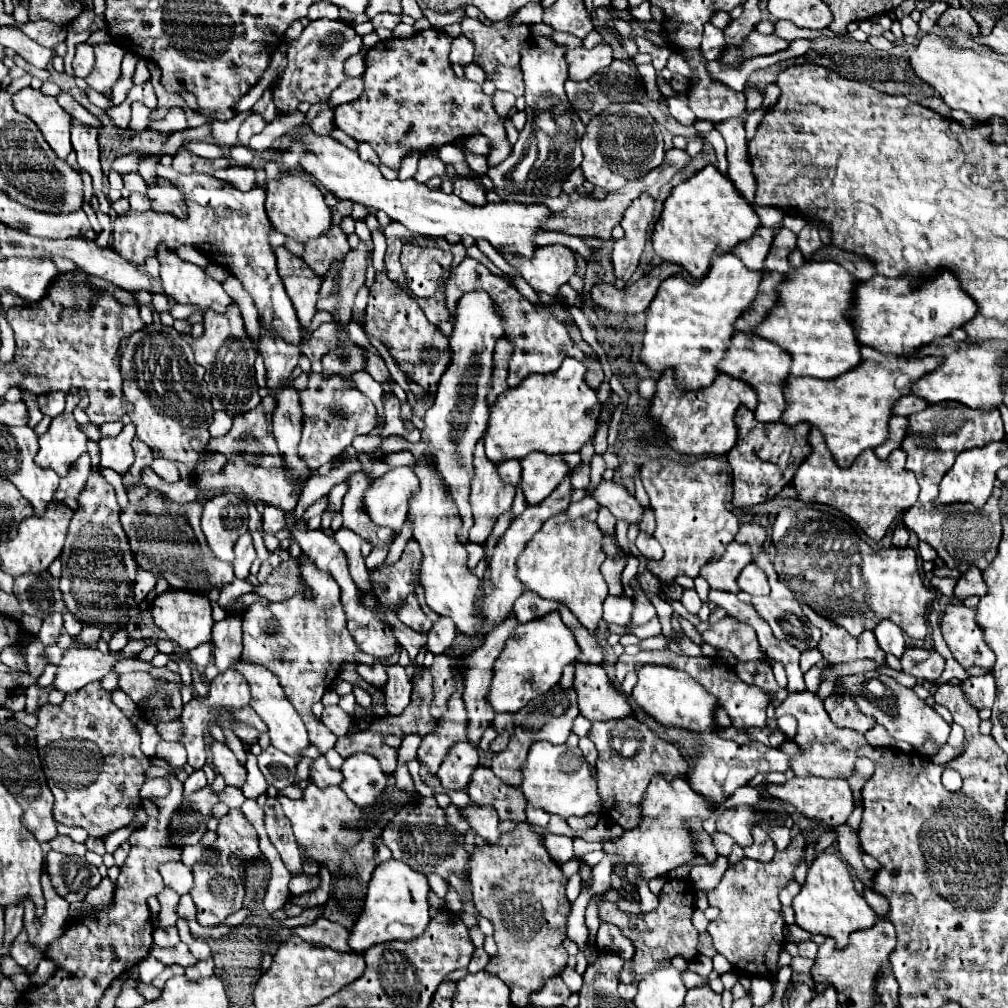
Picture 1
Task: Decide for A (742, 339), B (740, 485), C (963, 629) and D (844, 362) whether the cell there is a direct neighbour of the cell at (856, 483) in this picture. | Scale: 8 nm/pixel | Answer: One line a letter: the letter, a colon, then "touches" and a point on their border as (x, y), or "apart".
A: apart
B: touches (806, 457)
C: apart
D: apart

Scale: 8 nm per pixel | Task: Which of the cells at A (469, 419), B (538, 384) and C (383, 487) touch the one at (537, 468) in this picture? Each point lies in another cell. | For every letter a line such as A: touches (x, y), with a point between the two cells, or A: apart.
A: apart
B: touches (541, 453)
C: apart

